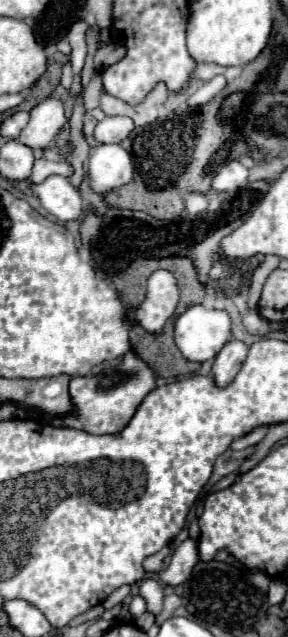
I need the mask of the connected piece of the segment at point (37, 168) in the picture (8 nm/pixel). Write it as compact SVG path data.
M36 159L30 181L32 183L42 183L46 177L50 175L62 175L62 177L70 177L72 175L72 165L66 161L46 161L46 159Z

